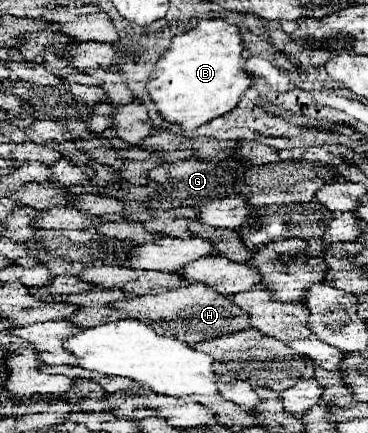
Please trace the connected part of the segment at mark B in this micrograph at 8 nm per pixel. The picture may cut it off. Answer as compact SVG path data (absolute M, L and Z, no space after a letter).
M220 18L200 20L196 28L172 40L168 52L158 60L150 76L148 92L164 120L178 122L184 130L194 130L236 108L242 94L254 82L244 66L244 42L238 26Z

